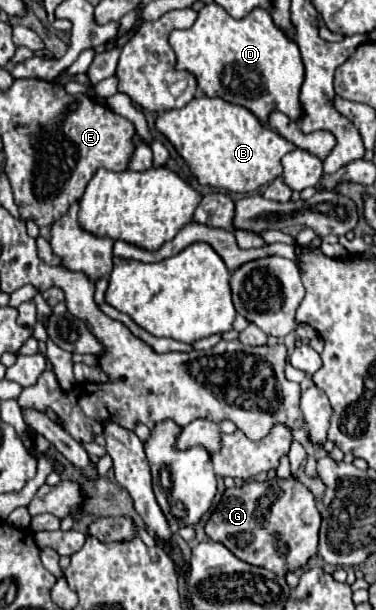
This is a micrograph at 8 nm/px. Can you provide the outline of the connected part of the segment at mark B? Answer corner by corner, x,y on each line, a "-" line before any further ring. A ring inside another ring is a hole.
198,96
180,110
162,112
156,128
172,142
200,184
248,194
270,184
282,174
282,156
296,146
262,122
244,106
234,106
220,98

